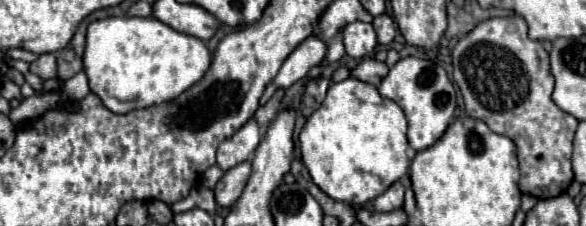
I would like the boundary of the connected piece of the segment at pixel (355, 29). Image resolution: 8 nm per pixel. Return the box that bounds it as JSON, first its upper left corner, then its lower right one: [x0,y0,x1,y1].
[343,21,377,59]

